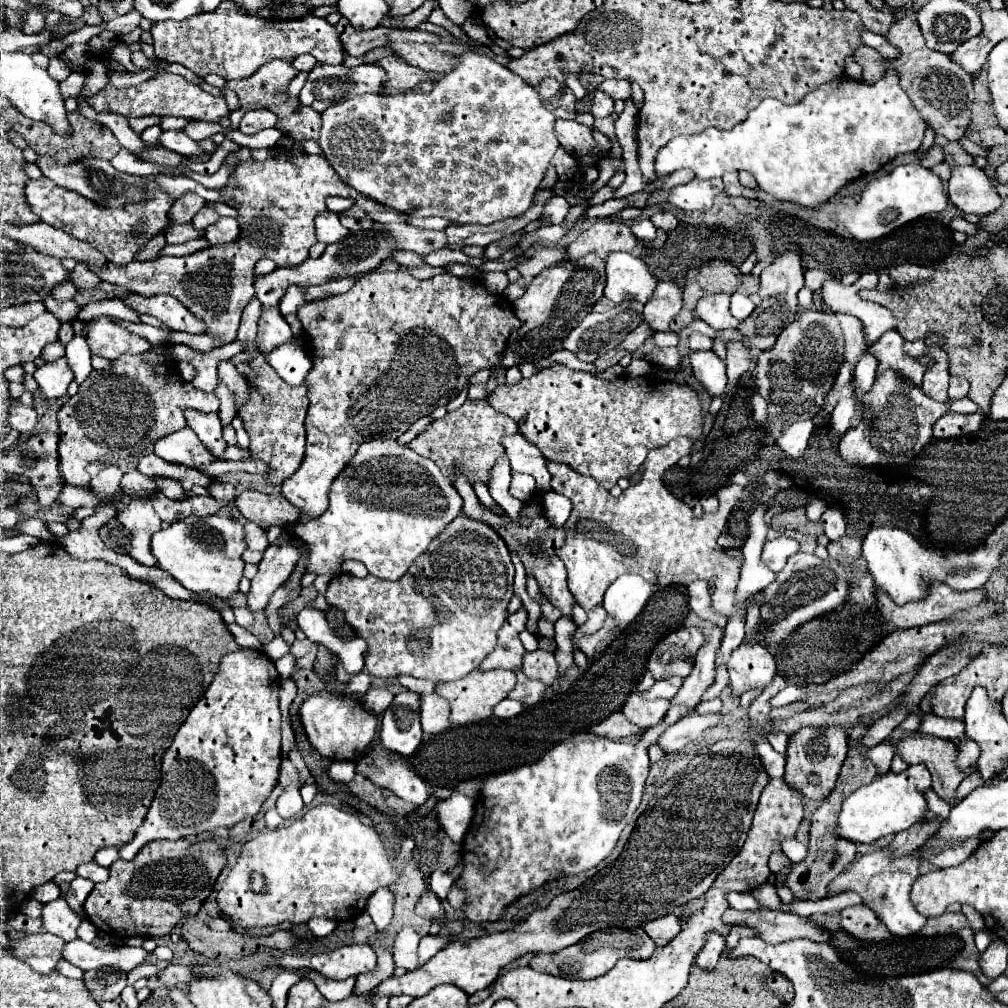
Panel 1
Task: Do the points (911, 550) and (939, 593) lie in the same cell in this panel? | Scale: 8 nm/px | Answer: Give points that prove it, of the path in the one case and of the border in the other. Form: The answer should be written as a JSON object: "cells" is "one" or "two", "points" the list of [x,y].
{"cells":"two","points":[[900,605],[924,597],[925,587],[932,582],[943,582],[955,591],[960,592],[979,589]]}

